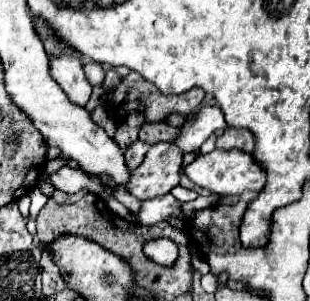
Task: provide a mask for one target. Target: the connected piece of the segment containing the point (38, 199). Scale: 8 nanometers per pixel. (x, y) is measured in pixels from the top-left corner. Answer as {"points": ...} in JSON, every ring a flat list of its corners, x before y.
{"points":[[34,187,28,195,32,197,32,207,30,207,30,215,28,215,28,219,36,219,38,213,40,213,40,209,42,209,44,203,46,203,46,197,40,193,38,187]]}

